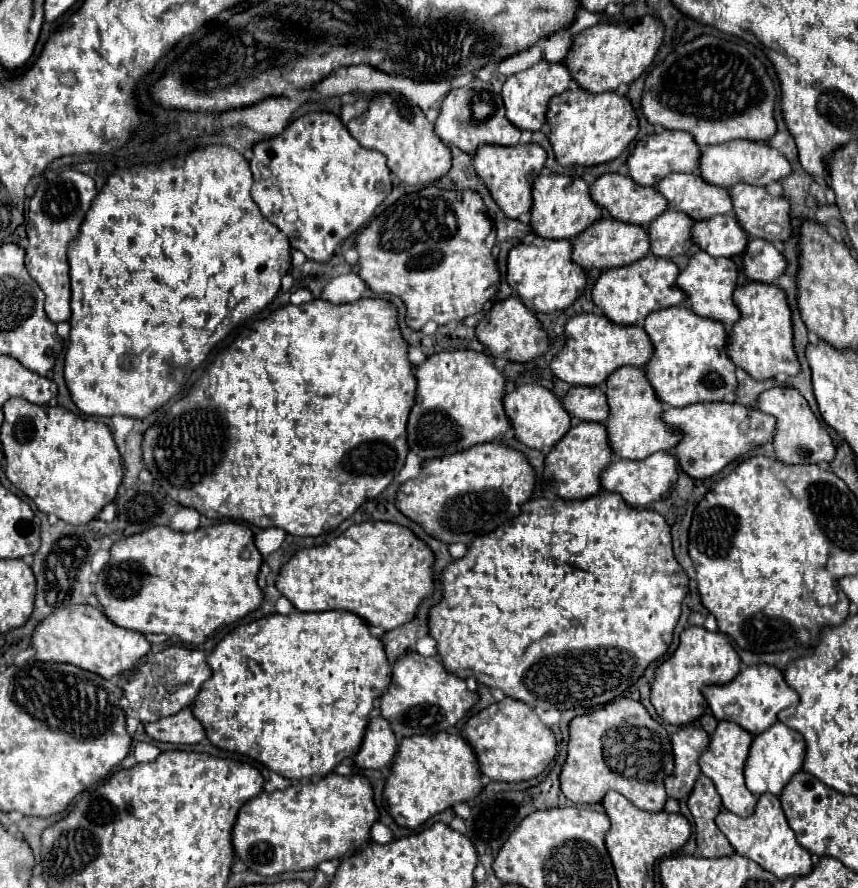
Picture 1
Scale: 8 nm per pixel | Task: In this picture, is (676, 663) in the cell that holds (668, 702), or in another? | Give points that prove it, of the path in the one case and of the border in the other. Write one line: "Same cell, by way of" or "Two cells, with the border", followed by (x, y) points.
Same cell, by way of (669, 696), (679, 681)

